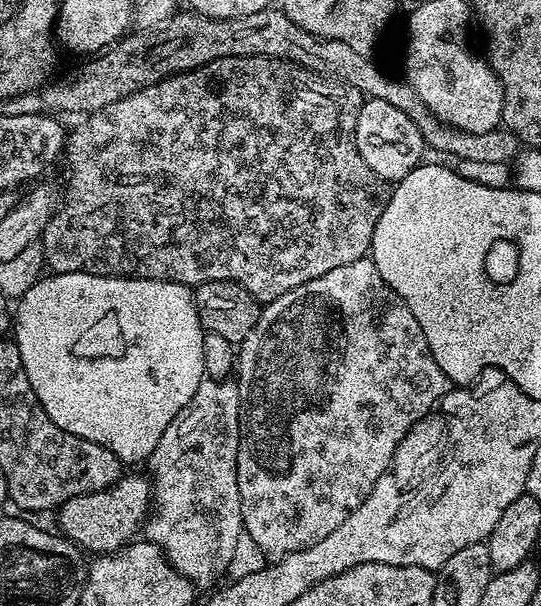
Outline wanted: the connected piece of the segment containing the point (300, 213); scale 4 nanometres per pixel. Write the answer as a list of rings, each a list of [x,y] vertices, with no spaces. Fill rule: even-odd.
[[[226,57],[213,59],[213,63],[205,63],[196,69],[189,69],[184,73],[175,73],[171,77],[162,77],[157,83],[145,87],[136,93],[125,95],[125,99],[117,99],[109,107],[101,107],[101,111],[86,114],[83,121],[75,130],[68,132],[65,137],[65,161],[67,157],[67,194],[62,194],[61,204],[49,219],[41,238],[43,247],[43,260],[51,273],[84,273],[98,277],[136,277],[150,281],[172,281],[188,287],[194,287],[210,281],[236,281],[245,291],[249,291],[260,303],[266,303],[285,295],[285,291],[293,291],[293,287],[301,287],[313,279],[321,279],[321,275],[329,275],[329,271],[336,267],[345,267],[345,263],[353,263],[368,256],[371,251],[373,231],[391,199],[392,186],[385,179],[378,177],[361,159],[361,151],[357,151],[357,115],[364,103],[364,96],[357,91],[357,87],[349,87],[340,81],[332,81],[330,77],[322,77],[292,61],[282,61],[276,57]]]

